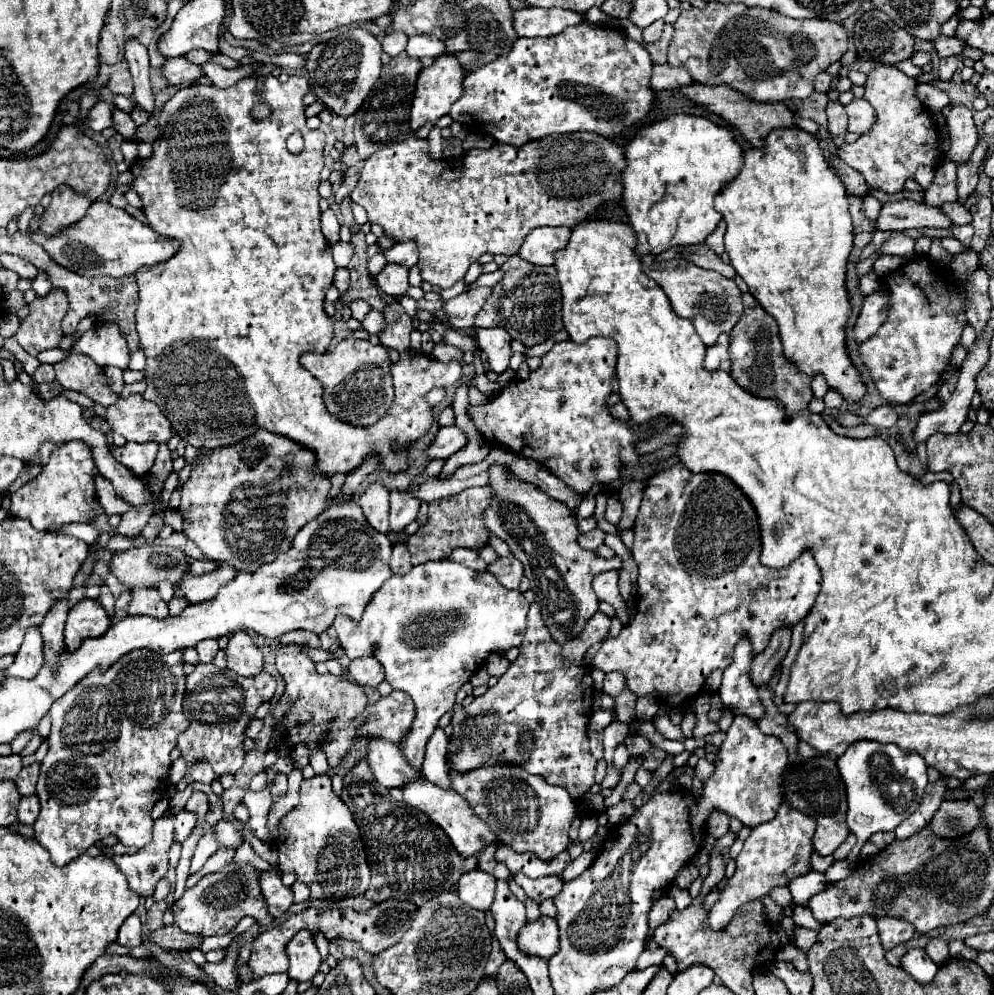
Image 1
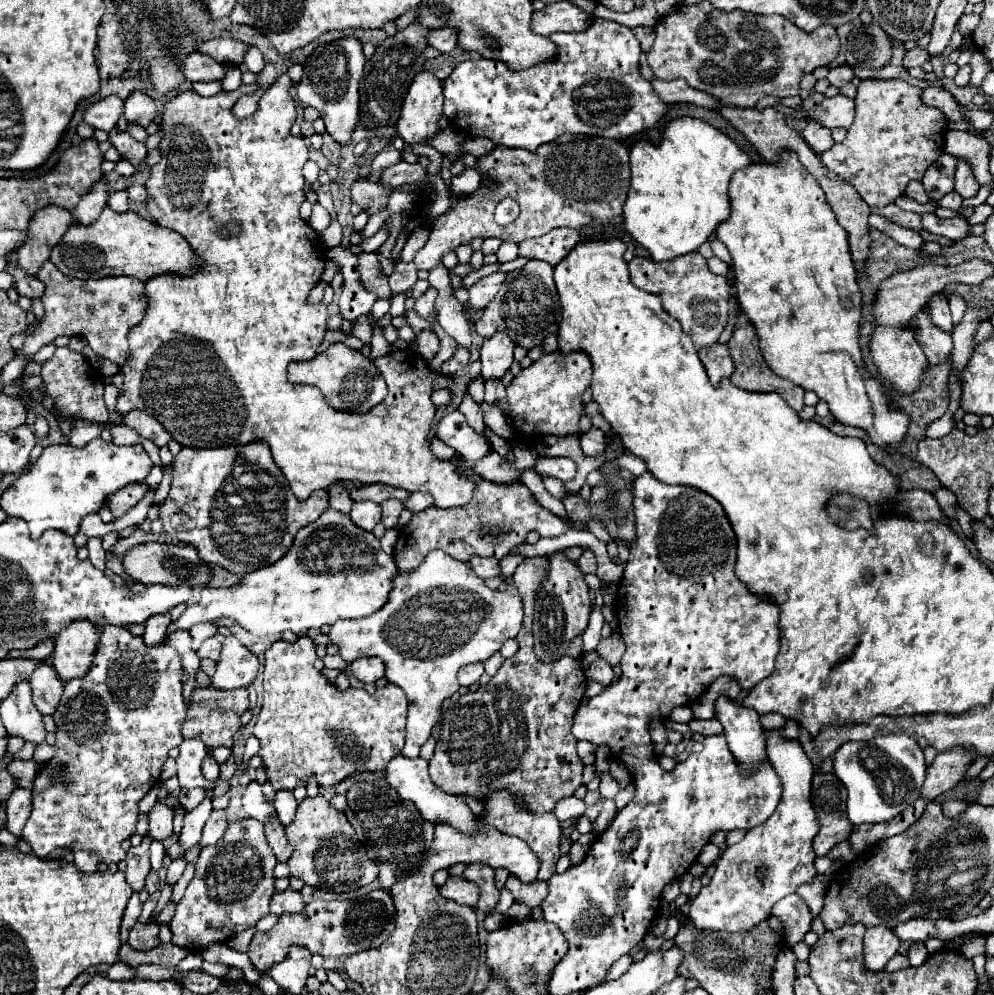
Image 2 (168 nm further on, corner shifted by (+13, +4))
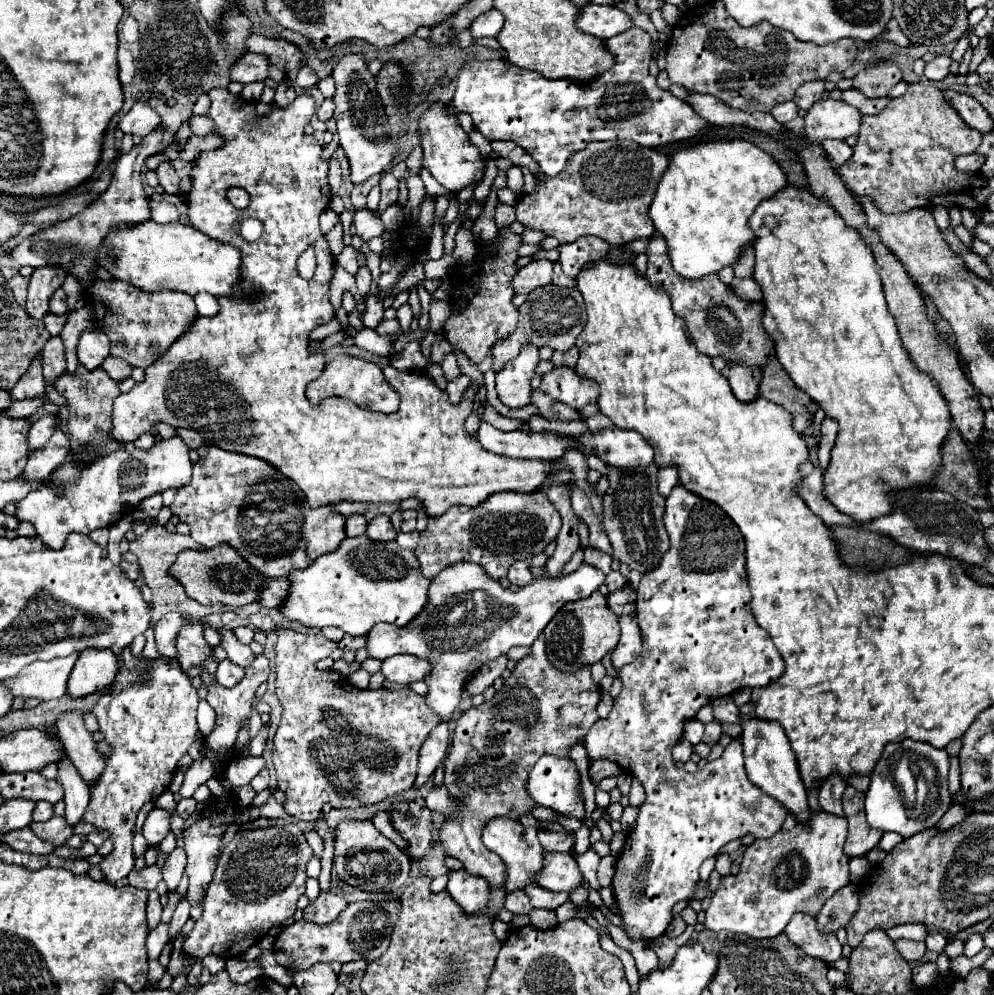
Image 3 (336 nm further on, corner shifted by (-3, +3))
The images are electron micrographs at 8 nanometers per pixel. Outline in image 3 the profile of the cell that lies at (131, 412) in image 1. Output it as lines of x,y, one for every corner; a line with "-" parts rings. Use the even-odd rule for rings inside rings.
182,428
182,430
178,430
178,436
190,446
190,448
200,448
202,444
206,444
206,440
196,432
196,430
186,430
186,428

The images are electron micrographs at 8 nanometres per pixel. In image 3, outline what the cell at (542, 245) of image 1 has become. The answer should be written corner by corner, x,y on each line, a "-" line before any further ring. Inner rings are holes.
582,236
572,244
558,246
558,250
560,250
558,262
562,264
564,274
576,278
580,270
604,260
610,250
610,244
596,238
596,236

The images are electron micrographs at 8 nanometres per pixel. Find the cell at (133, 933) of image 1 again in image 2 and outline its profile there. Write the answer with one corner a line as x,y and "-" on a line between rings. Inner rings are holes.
132,893
130,901
128,901
126,909
124,909
124,919
122,919
122,923
120,923
120,941
122,941
122,943
126,943
130,929
132,929
134,923
138,921
140,909
142,909
142,903
140,903
140,899
138,899
138,893

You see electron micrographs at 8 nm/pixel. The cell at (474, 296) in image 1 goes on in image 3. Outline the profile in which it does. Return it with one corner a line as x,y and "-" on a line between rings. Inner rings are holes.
534,260
528,266
520,268
516,278
512,280
516,294
528,294
528,292
532,292
532,288
550,284
552,268
554,268
554,262
550,262
550,260

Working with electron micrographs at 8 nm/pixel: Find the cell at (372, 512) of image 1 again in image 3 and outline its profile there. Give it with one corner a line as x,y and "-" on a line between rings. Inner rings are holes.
376,516
374,520
370,520
368,530
366,530
366,536
370,540
376,540
376,542
390,542
390,540
396,540
398,534
392,528
388,516

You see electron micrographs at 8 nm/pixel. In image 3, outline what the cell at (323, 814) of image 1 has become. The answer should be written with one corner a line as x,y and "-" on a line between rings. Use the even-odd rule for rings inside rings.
344,820
336,830
336,860
334,868
340,880
366,892
398,892
406,886
410,874
408,856
398,850
370,820

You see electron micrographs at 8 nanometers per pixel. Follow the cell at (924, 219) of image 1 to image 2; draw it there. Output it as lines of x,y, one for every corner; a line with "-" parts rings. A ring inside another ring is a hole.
922,213
920,217
922,217
922,227
928,229
930,233
944,235
944,237
948,237
952,241
960,241
960,239
968,237
970,225
966,223
966,219
960,219
960,217
940,219
934,213

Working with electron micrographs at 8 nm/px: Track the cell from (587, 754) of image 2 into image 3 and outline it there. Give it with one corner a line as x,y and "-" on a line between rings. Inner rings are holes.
598,760
588,770
588,778
592,780
594,786
598,786
600,780
606,776
620,776
620,774
622,774
622,768
616,762
608,762
608,760

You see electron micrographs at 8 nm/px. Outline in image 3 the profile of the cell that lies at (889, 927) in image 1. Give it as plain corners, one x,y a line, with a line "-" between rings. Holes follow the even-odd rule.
896,940
894,942
896,950
902,954
904,960
908,962
918,962
926,954
926,944
924,942
912,942
912,940

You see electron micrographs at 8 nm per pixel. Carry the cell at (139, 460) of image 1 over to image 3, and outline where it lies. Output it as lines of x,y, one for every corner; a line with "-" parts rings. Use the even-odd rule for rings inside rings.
176,436
156,442
156,446
148,452
110,452
108,456
96,458
86,468
66,460
64,464
60,464
60,468
52,472
54,480
64,486
66,494
56,496
50,488
34,490
18,502
16,516
22,522
30,522
42,542
48,544
48,548
64,548
68,534
90,534
92,530
108,528
132,510
136,510
144,498
160,494
168,488
184,488
192,478
192,462
188,452
190,448
184,444
184,440

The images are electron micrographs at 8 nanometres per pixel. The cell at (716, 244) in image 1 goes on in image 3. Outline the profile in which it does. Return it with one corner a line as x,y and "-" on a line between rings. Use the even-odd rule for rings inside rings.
748,248
742,256
742,260
738,260
738,264
734,266
734,274
736,274
736,278
748,278
748,276
752,276
752,270
754,270
754,252
752,252
752,248

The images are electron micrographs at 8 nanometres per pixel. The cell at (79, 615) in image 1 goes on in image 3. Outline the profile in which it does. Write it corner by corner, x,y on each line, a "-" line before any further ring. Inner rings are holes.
84,650
76,660
66,692
72,698
84,698
110,686
116,672
118,672
118,658
114,656
114,652

